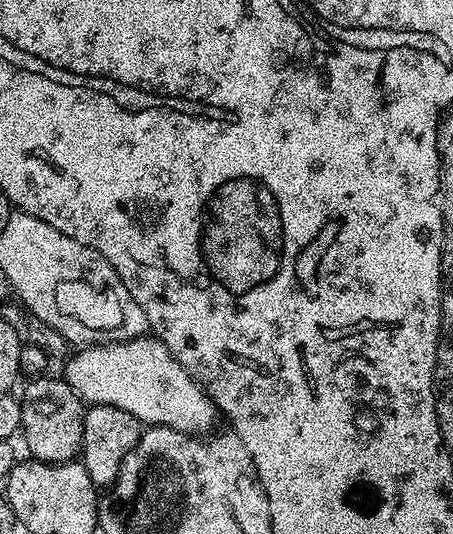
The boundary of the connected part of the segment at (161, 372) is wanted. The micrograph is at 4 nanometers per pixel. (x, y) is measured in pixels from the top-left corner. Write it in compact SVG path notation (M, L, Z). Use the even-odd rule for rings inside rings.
M145 335L129 341L112 339L109 342L109 345L93 343L81 348L79 350L81 353L74 354L64 369L63 376L66 378L68 386L79 393L88 405L122 407L122 411L130 411L130 415L137 417L145 426L168 425L179 433L208 435L217 428L217 426L215 427L216 417L218 421L216 404L208 398L205 389L184 370L182 363L178 363L178 359L174 359L174 355L170 355L170 351L159 337Z

